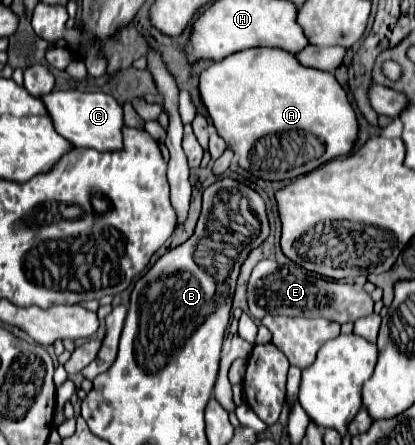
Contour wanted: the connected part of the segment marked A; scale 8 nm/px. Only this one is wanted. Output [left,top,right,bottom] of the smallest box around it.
[198,47,358,181]

